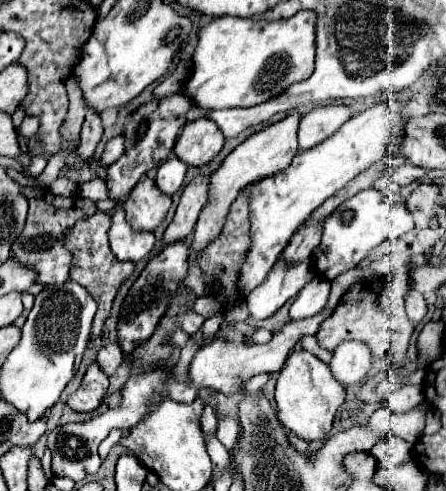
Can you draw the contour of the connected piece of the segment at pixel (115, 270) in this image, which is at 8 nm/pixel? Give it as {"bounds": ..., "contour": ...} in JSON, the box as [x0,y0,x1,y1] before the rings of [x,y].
{"bounds":[66,211,134,339],"contour":[[[98,211],[90,219],[78,221],[74,229],[70,229],[70,237],[66,241],[66,247],[74,253],[74,265],[70,271],[70,279],[84,285],[90,291],[90,295],[98,301],[98,313],[92,325],[92,339],[100,335],[106,319],[110,317],[110,309],[118,295],[118,289],[134,273],[134,263],[122,263],[112,255],[110,245],[108,245],[108,235],[106,235],[108,227],[110,227],[110,215]]]}

